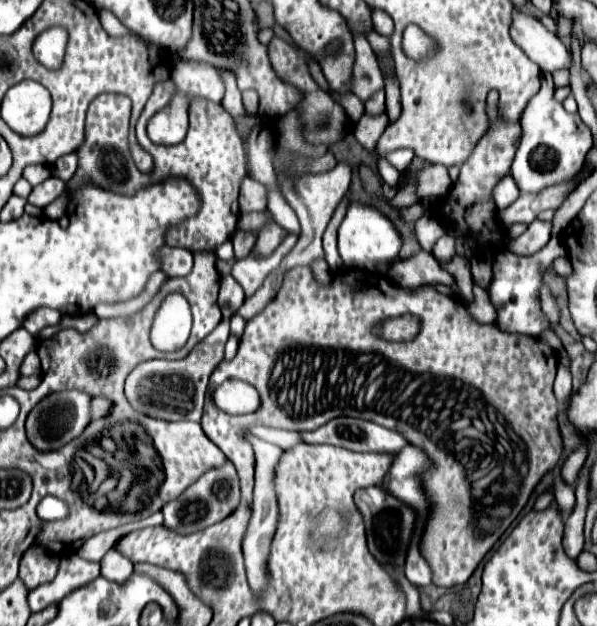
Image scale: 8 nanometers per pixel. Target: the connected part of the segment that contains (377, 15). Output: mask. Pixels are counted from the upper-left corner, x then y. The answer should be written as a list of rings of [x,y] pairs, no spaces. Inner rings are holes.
[[[373,11],[373,29],[379,33],[379,35],[385,35],[385,37],[391,37],[393,35],[393,19],[389,15],[385,15],[383,11]]]

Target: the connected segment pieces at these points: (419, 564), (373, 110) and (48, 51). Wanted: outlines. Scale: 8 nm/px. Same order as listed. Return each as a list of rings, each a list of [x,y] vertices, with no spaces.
[[[415,541],[413,547],[409,547],[409,559],[405,563],[405,577],[415,587],[427,587],[433,583],[433,571],[429,567],[429,563],[425,561],[425,557],[421,555],[419,541]]]
[[[381,89],[365,103],[365,113],[377,115],[377,113],[383,113],[383,111],[385,111],[385,91]]]
[[[47,29],[33,43],[33,55],[47,69],[61,69],[67,49],[67,31],[65,29]]]

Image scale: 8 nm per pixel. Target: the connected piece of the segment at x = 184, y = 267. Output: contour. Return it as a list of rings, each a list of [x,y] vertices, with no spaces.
[[[165,247],[165,253],[161,253],[161,269],[169,277],[185,277],[193,269],[193,255],[185,249],[173,249]]]

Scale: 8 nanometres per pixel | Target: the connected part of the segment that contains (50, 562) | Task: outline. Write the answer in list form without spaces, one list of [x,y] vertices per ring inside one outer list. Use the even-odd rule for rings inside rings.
[[[41,547],[29,549],[19,565],[19,579],[31,591],[39,585],[51,583],[59,571],[59,555]]]

